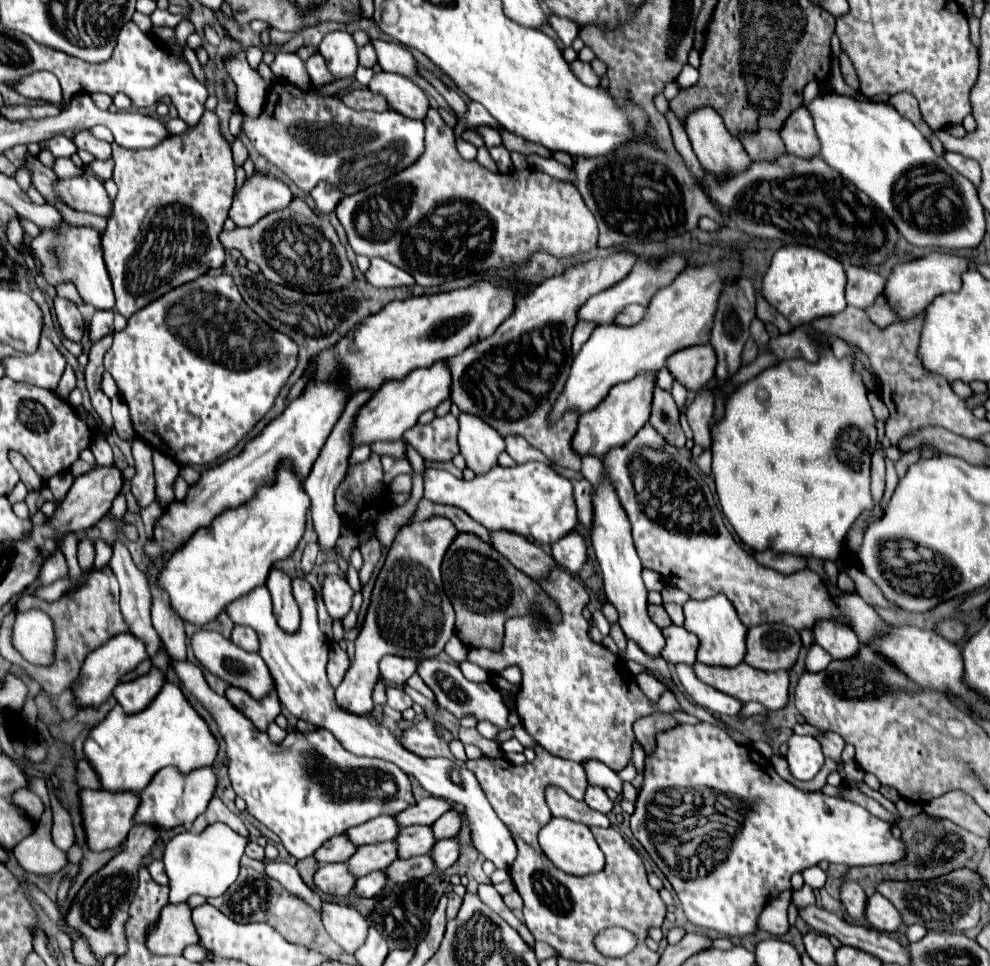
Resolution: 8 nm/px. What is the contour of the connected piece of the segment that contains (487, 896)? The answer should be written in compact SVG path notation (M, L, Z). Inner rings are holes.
M480 884L478 886L478 896L480 896L480 900L488 906L488 908L492 908L496 914L500 914L520 936L522 936L522 940L528 944L528 946L534 946L534 936L528 932L528 928L510 912L510 908L502 902L502 896L494 890L494 886L492 884Z

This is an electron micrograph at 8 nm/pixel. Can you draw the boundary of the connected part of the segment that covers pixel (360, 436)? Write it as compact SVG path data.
M438 360L430 368L418 368L412 370L408 376L400 380L388 380L382 384L382 388L360 408L356 416L356 424L352 430L354 446L360 444L372 444L376 440L400 440L406 430L410 430L418 416L426 410L434 410L442 400L450 398L450 386L452 386L452 376L446 360Z

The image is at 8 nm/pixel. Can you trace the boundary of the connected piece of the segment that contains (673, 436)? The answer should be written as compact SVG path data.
M654 388L654 402L652 402L652 416L650 424L676 448L682 448L686 444L686 436L678 424L678 408L672 400L670 392Z

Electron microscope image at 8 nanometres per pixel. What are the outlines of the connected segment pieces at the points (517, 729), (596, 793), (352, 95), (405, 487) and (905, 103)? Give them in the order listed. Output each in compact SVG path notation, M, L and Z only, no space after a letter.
M521 723L513 727L513 730L515 738L518 739L525 748L535 748L537 746L534 739L526 732Z
M590 786L586 790L586 798L584 800L588 802L590 808L594 808L594 810L598 810L602 814L610 814L612 808L614 808L614 802L606 796L604 788L598 788L598 786Z
M356 88L348 94L342 94L342 102L352 110L376 110L376 112L388 110L386 98L382 94L374 94L368 88Z
M402 474L402 476L396 476L390 484L390 490L392 492L410 492L412 490L412 478L408 474Z
M894 94L894 96L888 98L886 104L894 106L894 108L896 108L904 118L908 118L926 138L932 136L932 130L928 128L928 124L924 122L924 118L922 118L922 114L920 114L920 110L918 110L918 100L916 100L912 94Z

